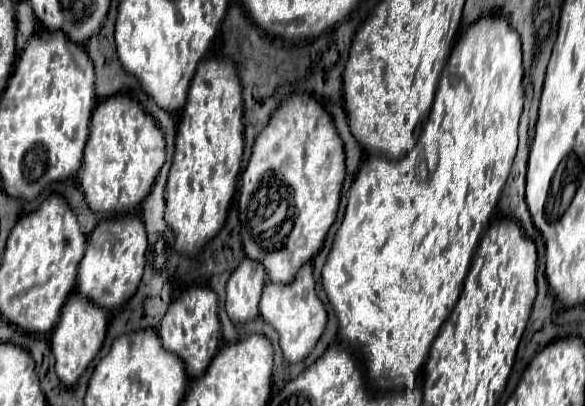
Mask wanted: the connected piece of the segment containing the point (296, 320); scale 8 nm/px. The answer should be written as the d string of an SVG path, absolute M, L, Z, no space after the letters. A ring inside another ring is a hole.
M305 264L299 270L299 274L295 276L295 280L287 286L271 284L271 282L267 284L267 290L263 290L261 316L279 334L279 346L281 346L287 362L295 364L295 362L301 362L307 358L307 354L315 348L315 344L321 338L325 324L327 324L327 310L315 292L311 264Z

